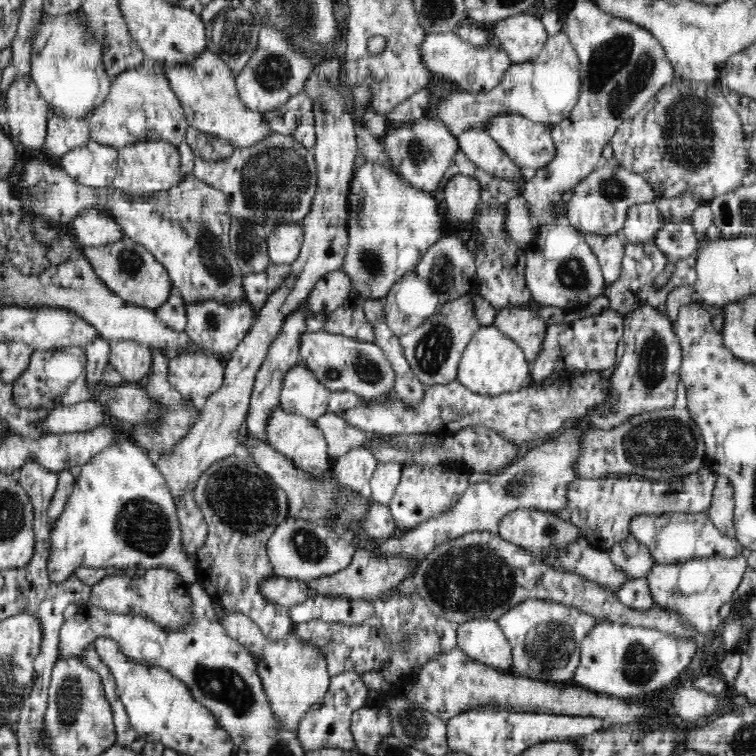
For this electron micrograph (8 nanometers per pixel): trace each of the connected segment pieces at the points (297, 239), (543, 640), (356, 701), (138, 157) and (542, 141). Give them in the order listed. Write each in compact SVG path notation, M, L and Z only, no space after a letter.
M301 223L278 225L267 239L271 263L292 265L303 246L304 228Z
M526 599L514 605L499 618L511 648L510 670L530 679L557 685L571 684L579 664L581 640L590 632L598 619L572 605L542 599Z
M348 671L331 677L328 690L322 698L322 704L318 709L310 708L296 730L299 742L305 751L322 748L356 751L356 742L351 734L352 714L368 704L368 693L368 687L364 685L364 681L357 672Z
M148 141L131 144L117 149L118 172L111 186L129 194L142 195L148 192L168 190L181 180L180 153L176 145L168 141Z
M514 111L490 117L486 131L512 162L532 173L547 165L556 154L555 142L551 137L551 128L552 126L548 125L548 123L533 121L528 117L524 117L522 113Z

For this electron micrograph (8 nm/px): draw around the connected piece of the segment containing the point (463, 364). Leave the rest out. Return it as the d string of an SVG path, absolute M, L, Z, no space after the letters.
M481 326L464 348L459 363L457 381L472 392L496 396L503 392L517 390L530 384L531 366L522 349L497 326Z

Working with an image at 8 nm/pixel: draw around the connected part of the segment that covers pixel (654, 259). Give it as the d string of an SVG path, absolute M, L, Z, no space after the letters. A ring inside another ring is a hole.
M627 242L623 264L621 265L623 274L616 282L607 283L607 288L603 294L611 299L611 310L620 313L622 318L628 313L632 313L634 310L644 306L664 308L666 313L666 294L670 294L672 290L666 290L666 286L664 286L662 290L657 292L654 280L663 274L663 271L668 267L668 262L667 255L652 243L636 245Z

